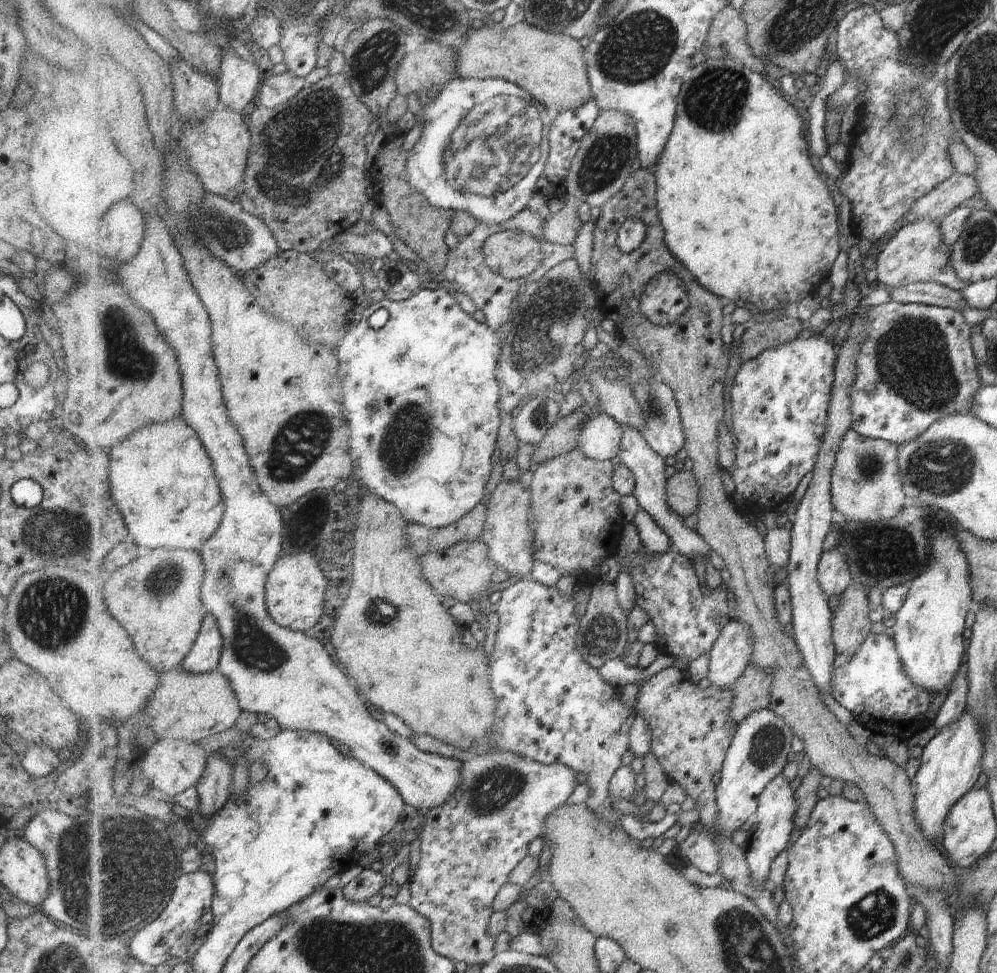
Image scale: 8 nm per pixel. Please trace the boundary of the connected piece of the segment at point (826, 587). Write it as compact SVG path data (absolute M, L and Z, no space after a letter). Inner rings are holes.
M836 548L824 552L818 567L817 580L828 597L843 595L852 584L852 574L846 554Z

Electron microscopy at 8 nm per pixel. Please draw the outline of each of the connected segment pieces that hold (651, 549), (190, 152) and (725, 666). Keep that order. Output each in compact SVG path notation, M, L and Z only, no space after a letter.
M639 508L632 523L637 526L645 550L647 550L649 554L665 553L674 548L672 539L664 532L664 528L645 510Z
M222 107L199 124L186 124L182 139L188 163L201 178L206 191L223 196L229 202L238 200L244 192L245 172L253 147L247 118L233 109Z
M732 618L710 652L709 681L719 690L733 688L753 663L751 628Z

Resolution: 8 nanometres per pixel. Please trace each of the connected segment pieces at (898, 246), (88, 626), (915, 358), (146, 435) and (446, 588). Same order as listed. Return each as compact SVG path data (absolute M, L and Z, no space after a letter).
M916 220L897 229L885 243L876 264L877 285L886 289L917 282L935 282L953 291L963 290L965 282L959 282L949 264L950 248L945 248L940 228L931 220Z
M59 565L21 574L6 597L4 629L7 638L11 634L13 656L35 668L79 720L121 718L125 722L141 716L161 680L157 670L151 670L135 652L127 630L109 614L103 586L101 574L93 576Z
M890 301L887 304L869 307L867 332L868 340L865 340L865 344L863 344L861 354L859 354L859 359L857 360L857 381L855 382L855 388L853 388L853 394L851 394L852 426L857 432L861 432L867 438L888 441L896 446L897 444L913 441L913 438L920 437L930 425L933 425L933 422L943 420L945 416L951 416L951 414L972 414L973 396L975 396L975 392L980 388L980 378L969 342L970 326L959 311L921 303L901 304Z
M183 417L173 420L173 422L153 424L153 426L147 426L145 430L139 430L137 434L131 434L131 436L125 438L121 444L117 444L115 448L111 448L111 454L115 454L115 456L111 456L115 458L115 466L110 470L110 473L113 472L113 474L110 474L111 484L113 484L113 499L117 507L121 508L121 512L125 514L125 522L129 522L129 532L131 532L130 539L133 538L133 540L137 542L137 546L147 546L151 551L160 548L169 548L171 550L201 550L201 546L203 546L205 542L208 542L209 538L212 538L213 534L217 533L217 530L220 530L221 522L223 522L225 515L224 495L221 494L220 479L216 476L212 459L209 458L208 451L205 450L200 436L183 420Z
M467 540L446 550L423 554L419 557L419 562L427 582L433 586L437 595L449 596L463 603L479 601L487 594L492 584L491 578L495 574L494 570L497 568L489 554L489 548L480 540Z

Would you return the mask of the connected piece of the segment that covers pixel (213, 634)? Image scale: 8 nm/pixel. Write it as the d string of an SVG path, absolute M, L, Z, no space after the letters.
M207 614L201 633L197 636L196 645L193 646L189 657L185 658L181 668L191 674L209 674L218 671L223 650L223 636L219 630L217 620Z

